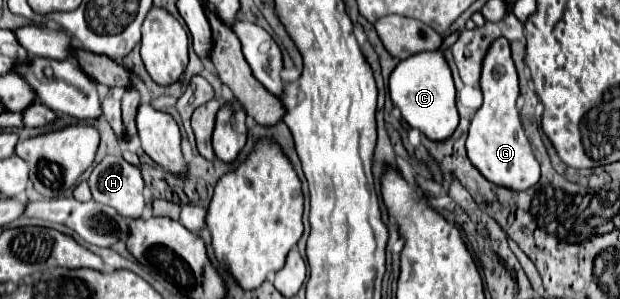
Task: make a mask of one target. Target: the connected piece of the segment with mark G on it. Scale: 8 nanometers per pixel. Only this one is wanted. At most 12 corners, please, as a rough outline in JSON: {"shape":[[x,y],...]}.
{"shape":[[510,43],[484,61],[466,151],[492,183],[524,191],[540,165],[518,117]]}

